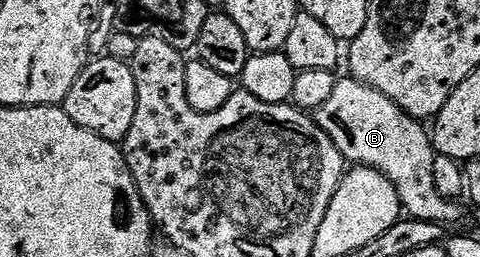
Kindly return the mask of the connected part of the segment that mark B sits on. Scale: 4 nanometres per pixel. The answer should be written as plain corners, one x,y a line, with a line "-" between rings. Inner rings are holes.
350,76
340,77
333,88
333,96
329,96
329,100
325,100
325,104
321,104
321,108
314,111
313,117
315,125
326,132
329,140
333,140
333,144
337,144
337,148
343,153
344,159
348,163
371,166
390,180
399,197
400,207
410,217
435,222
442,227
446,227
447,222
462,220
464,203
441,196
441,192
437,192
437,188
433,184
433,164
437,155
428,127
426,130
423,127
426,125
420,119
411,118
403,113
400,106
393,104
393,100
389,100
389,96
369,88
364,82
358,82
357,79

